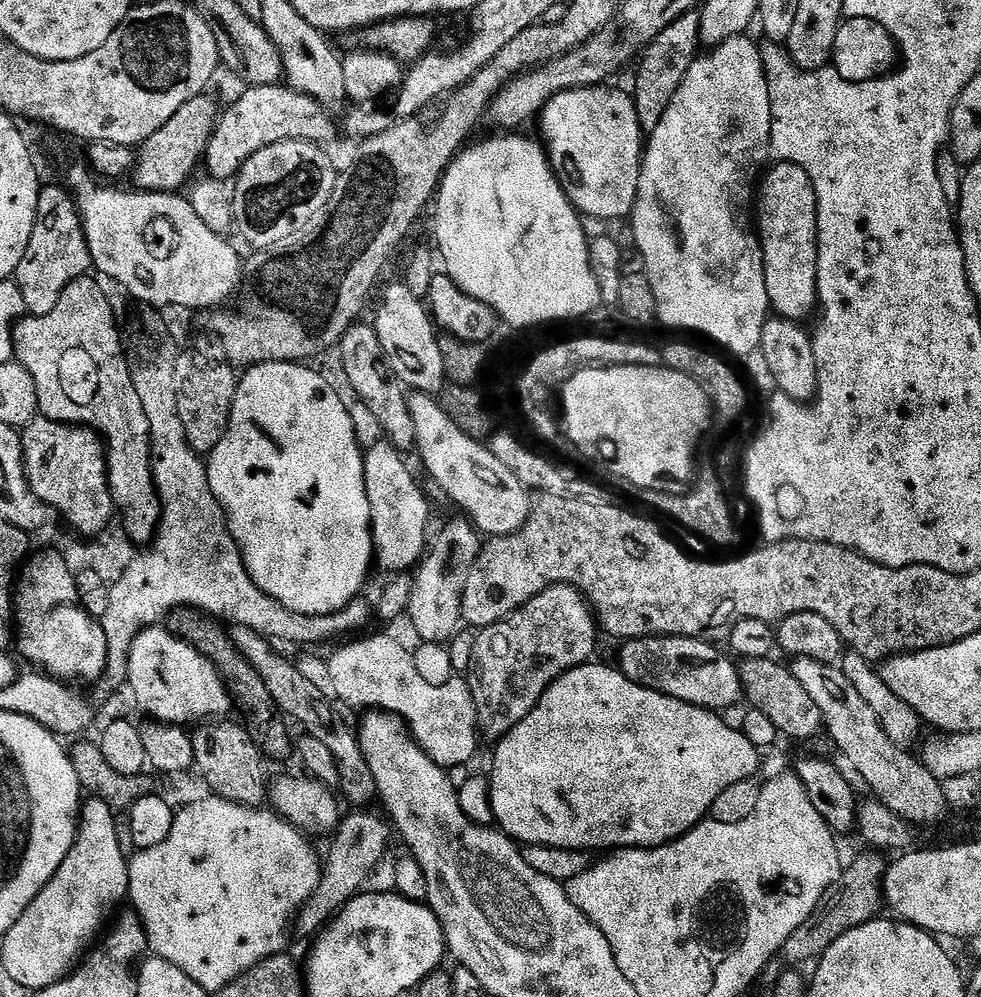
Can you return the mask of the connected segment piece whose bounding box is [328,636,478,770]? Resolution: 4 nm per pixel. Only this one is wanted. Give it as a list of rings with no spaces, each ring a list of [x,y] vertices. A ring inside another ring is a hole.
[[[368,636],[365,640],[356,640],[345,648],[340,648],[328,660],[328,680],[336,691],[336,696],[344,704],[359,710],[383,710],[393,712],[408,725],[416,740],[416,745],[426,753],[435,764],[445,770],[460,768],[472,760],[478,741],[476,707],[470,694],[467,679],[453,678],[442,686],[430,686],[418,674],[412,661],[412,652],[404,649],[392,636]]]

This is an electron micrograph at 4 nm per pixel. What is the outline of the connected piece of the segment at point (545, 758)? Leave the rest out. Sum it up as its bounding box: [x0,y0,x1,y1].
[490,662,762,854]

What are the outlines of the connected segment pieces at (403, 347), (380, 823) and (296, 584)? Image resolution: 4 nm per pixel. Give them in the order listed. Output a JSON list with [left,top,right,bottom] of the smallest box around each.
[[370,282,446,394],[294,810,394,937],[206,360,374,614]]

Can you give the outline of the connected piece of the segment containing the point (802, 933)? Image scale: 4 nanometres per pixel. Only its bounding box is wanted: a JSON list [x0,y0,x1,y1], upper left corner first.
[782,850,886,966]

